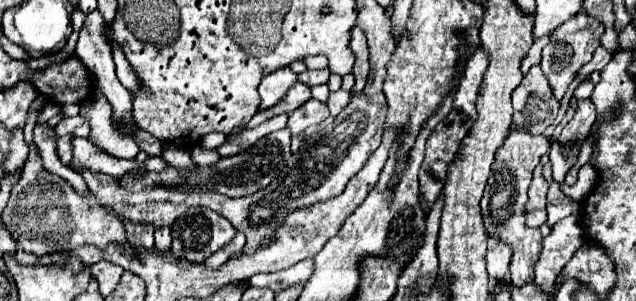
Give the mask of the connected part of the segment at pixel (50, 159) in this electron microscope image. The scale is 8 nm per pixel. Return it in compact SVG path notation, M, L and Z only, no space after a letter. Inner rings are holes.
M36 124L34 128L34 142L40 150L40 156L42 156L42 162L44 162L44 168L64 180L68 180L74 190L78 190L78 194L86 194L86 184L82 180L82 176L78 172L74 172L70 166L62 164L58 154L56 154L56 136L54 136L54 130L48 128L48 124Z

